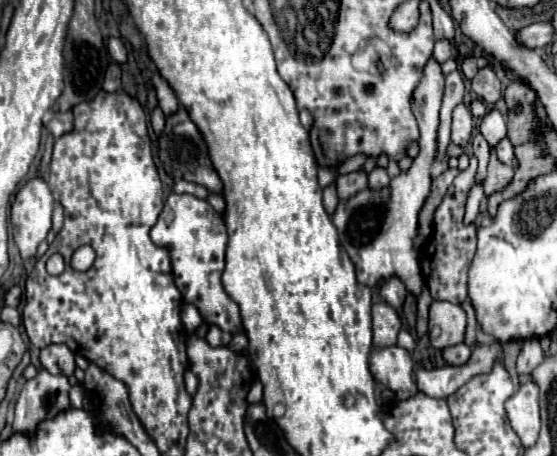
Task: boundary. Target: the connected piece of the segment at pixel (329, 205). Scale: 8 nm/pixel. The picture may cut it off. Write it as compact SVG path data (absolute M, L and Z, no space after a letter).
M334 184L324 188L324 196L322 196L322 202L324 202L324 208L326 208L326 214L332 216L334 210L336 210L336 204L338 204L338 196L336 196L336 188Z

